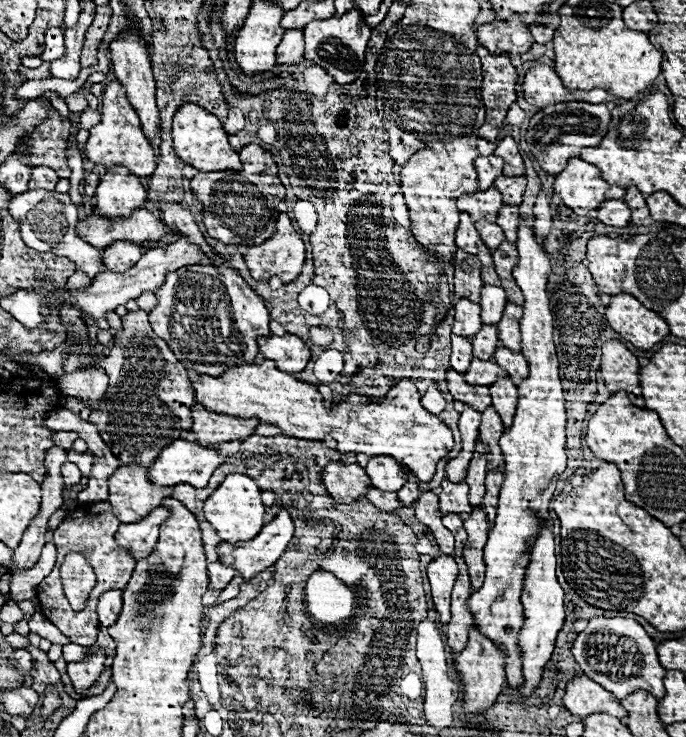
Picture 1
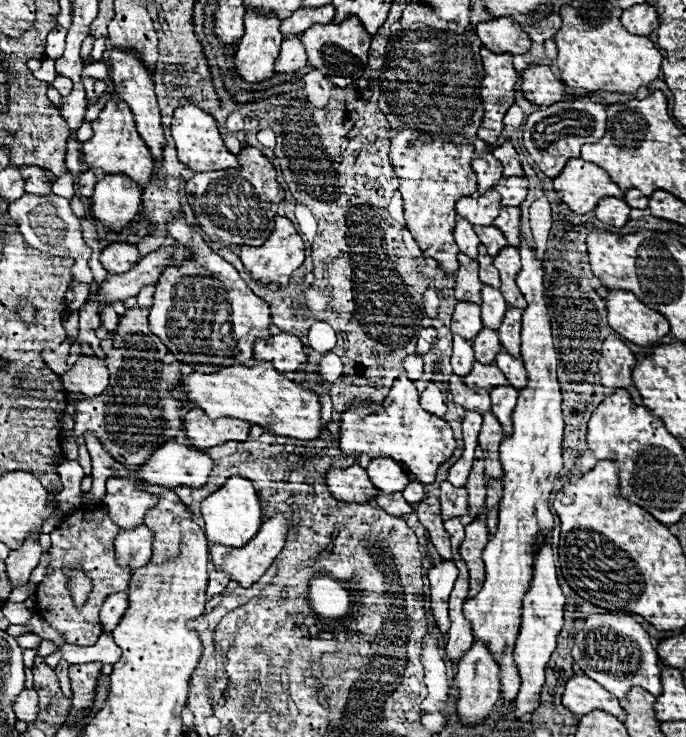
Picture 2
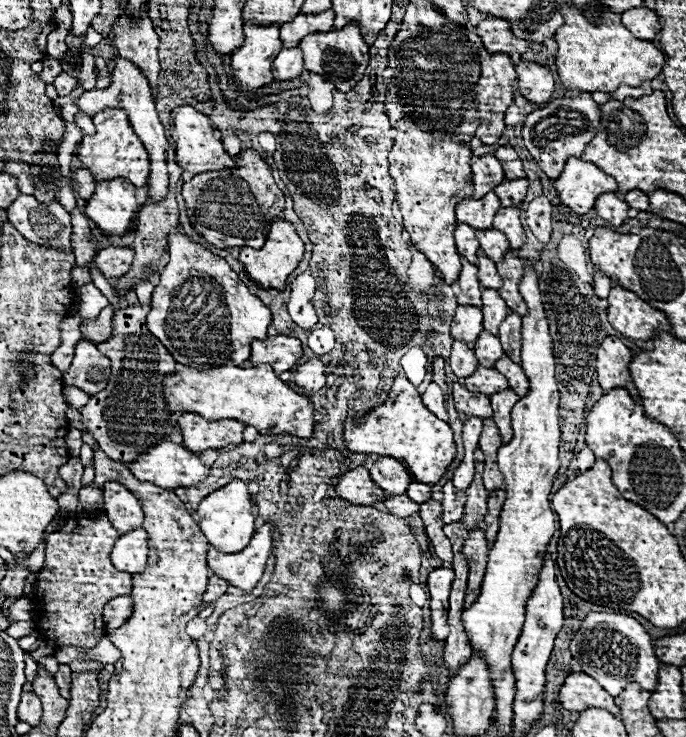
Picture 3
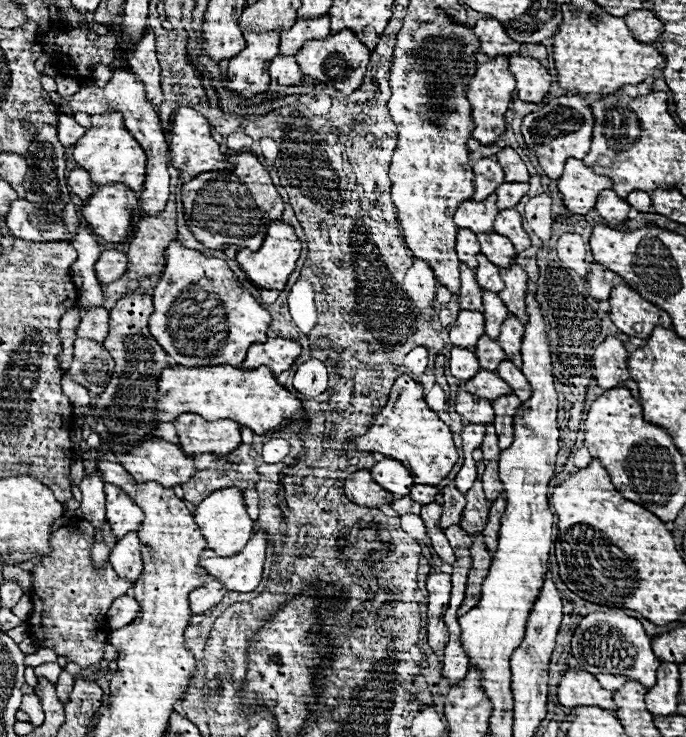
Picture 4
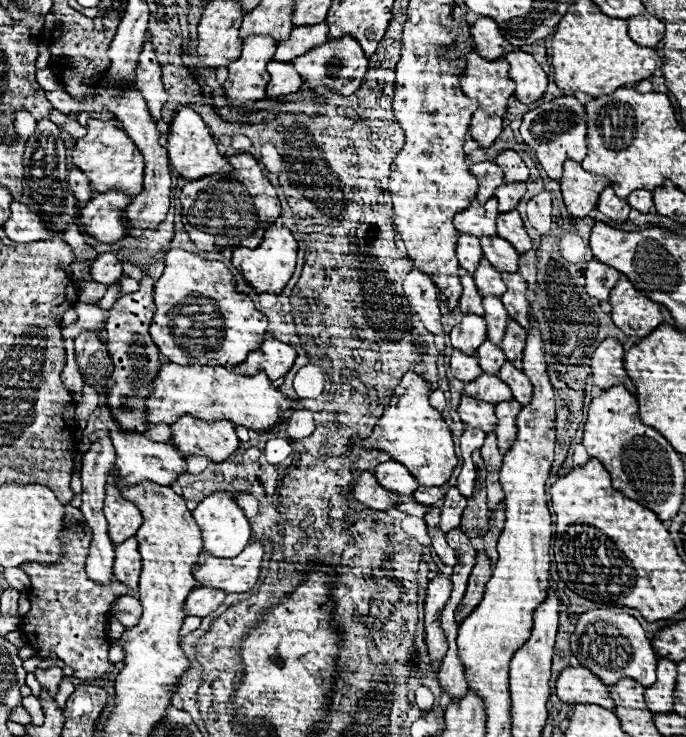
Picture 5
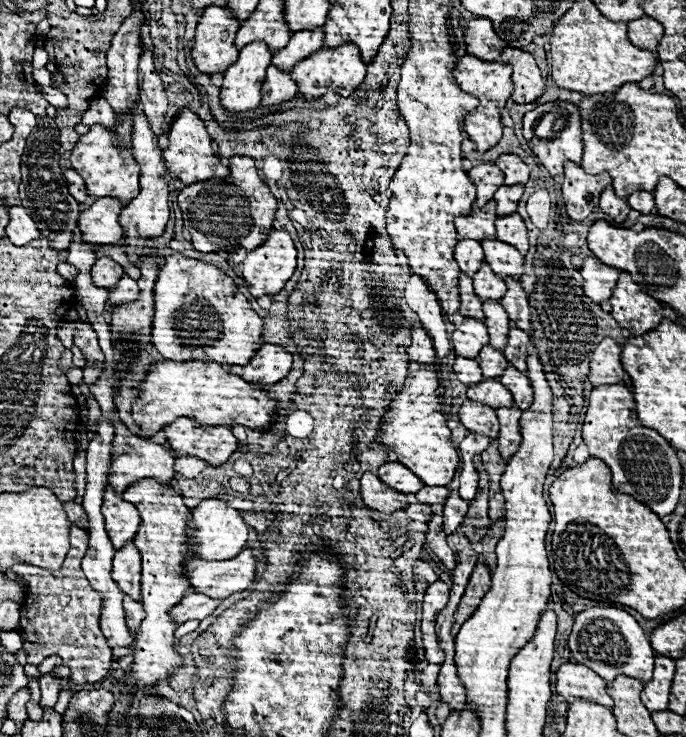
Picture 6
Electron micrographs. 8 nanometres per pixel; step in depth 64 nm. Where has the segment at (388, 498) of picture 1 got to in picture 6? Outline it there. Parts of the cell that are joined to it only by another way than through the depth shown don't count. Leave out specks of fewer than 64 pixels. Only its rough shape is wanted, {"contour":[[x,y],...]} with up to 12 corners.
{"contour":[[410,504],[404,512],[410,520],[426,522],[432,506]]}

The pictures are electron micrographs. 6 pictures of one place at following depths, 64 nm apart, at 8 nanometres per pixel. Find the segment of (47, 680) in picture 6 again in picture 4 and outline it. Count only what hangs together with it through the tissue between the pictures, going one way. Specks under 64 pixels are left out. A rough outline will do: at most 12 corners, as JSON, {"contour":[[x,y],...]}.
{"contour":[[40,664],[34,668],[38,678],[56,682],[62,668],[58,664]]}

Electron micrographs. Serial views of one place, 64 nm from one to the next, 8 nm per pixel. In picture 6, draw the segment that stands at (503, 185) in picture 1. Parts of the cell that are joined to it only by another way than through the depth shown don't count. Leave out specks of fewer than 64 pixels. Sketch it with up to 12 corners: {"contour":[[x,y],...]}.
{"contour":[[500,186],[494,194],[498,216],[516,212],[524,186]]}

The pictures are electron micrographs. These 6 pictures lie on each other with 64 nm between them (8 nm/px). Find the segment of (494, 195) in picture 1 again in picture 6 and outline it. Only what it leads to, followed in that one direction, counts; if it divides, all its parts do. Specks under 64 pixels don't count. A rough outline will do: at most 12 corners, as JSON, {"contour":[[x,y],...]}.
{"contour":[[496,202],[456,218],[468,240],[496,240]]}

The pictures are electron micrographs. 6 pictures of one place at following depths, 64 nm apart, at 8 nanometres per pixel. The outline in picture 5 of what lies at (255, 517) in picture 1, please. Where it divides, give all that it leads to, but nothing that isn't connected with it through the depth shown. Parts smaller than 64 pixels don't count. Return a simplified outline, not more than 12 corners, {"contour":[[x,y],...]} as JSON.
{"contour":[[228,492],[206,496],[192,512],[204,552],[238,556],[250,524]]}

